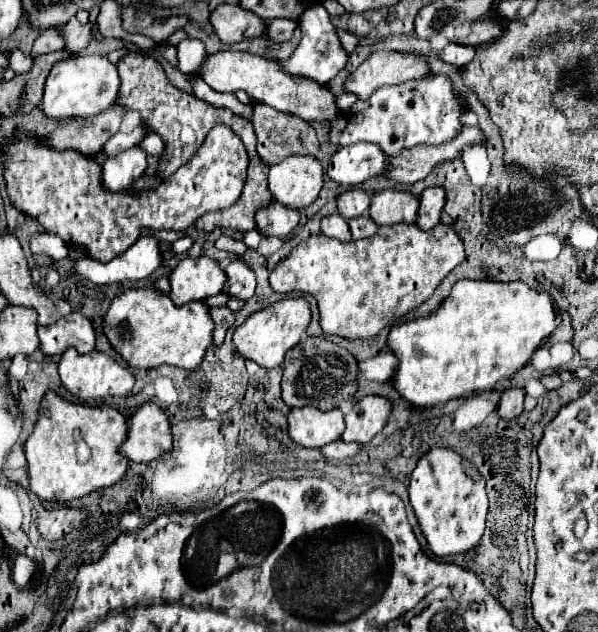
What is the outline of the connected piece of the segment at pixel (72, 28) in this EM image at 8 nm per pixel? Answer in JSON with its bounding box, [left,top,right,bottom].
[60,17,92,53]

